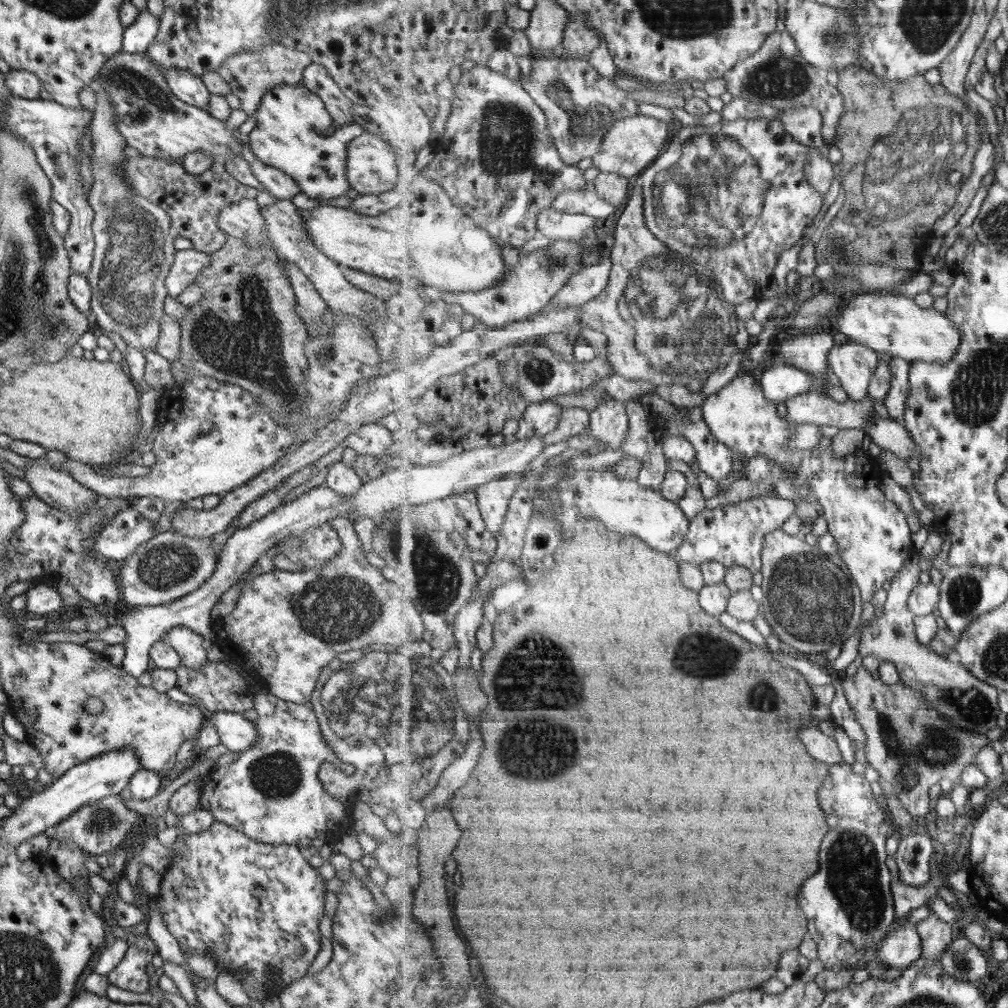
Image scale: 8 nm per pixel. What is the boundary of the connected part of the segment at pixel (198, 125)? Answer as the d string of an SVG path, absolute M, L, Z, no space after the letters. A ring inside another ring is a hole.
M146 52L116 53L103 62L94 80L101 92L105 92L109 108L113 108L113 128L123 136L126 146L143 156L180 161L188 152L201 151L208 152L212 162L223 165L228 156L240 156L241 145L248 143L238 130L231 132L223 121L215 120L205 110L177 100Z

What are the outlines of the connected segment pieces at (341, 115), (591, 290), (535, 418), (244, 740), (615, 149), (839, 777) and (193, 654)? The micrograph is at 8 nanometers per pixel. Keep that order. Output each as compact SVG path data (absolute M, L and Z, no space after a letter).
M313 62L305 66L301 84L323 102L325 111L333 118L335 125L353 123L352 102L341 93L323 66Z
M610 254L610 257L602 258L599 263L590 265L585 270L572 276L572 278L568 280L568 283L553 297L547 309L555 310L557 307L579 307L597 298L609 284L613 265L613 259Z
M551 400L530 403L515 437L519 441L541 438L559 426L561 415L561 408Z
M219 711L206 714L204 721L213 723L220 743L231 752L243 752L256 741L255 725L243 715Z
M637 115L616 123L604 136L600 151L592 158L593 167L599 171L614 173L630 180L637 180L637 174L642 174L663 153L663 148L669 140L671 124L657 120L651 116Z
M849 762L831 764L829 766L829 776L825 778L823 786L817 792L819 807L825 814L831 814L836 818L853 818L861 820L867 824L881 824L885 820L885 811L877 802L877 798L872 795L871 784L865 780L862 774L851 771Z
M181 625L169 629L165 641L178 654L180 664L185 668L197 670L206 663L205 641L191 629Z

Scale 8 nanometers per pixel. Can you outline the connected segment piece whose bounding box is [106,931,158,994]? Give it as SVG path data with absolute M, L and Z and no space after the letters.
M126 934L126 951L117 966L108 972L107 980L121 990L143 994L148 992L148 979L144 974L145 967L151 962L157 953L155 943L149 939L149 935Z

